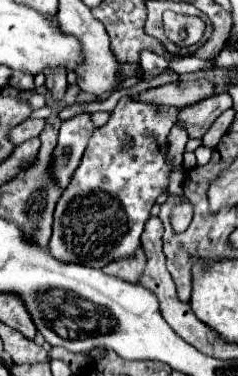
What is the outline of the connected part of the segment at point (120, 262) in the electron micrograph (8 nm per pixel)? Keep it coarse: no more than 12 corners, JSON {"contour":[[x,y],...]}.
{"contour":[[139,247],[133,259],[117,259],[103,267],[107,275],[137,283],[145,267]]}

